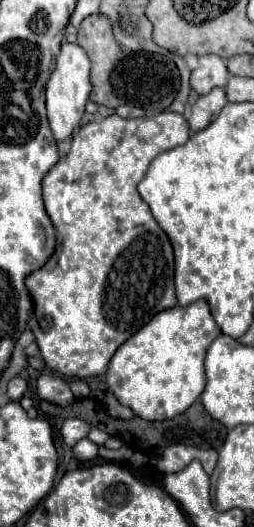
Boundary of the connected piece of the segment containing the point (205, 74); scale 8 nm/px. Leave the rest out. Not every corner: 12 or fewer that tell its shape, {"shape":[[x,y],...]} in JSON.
{"shape":[[215,54],[199,56],[191,88],[207,94],[225,86],[227,62]]}

